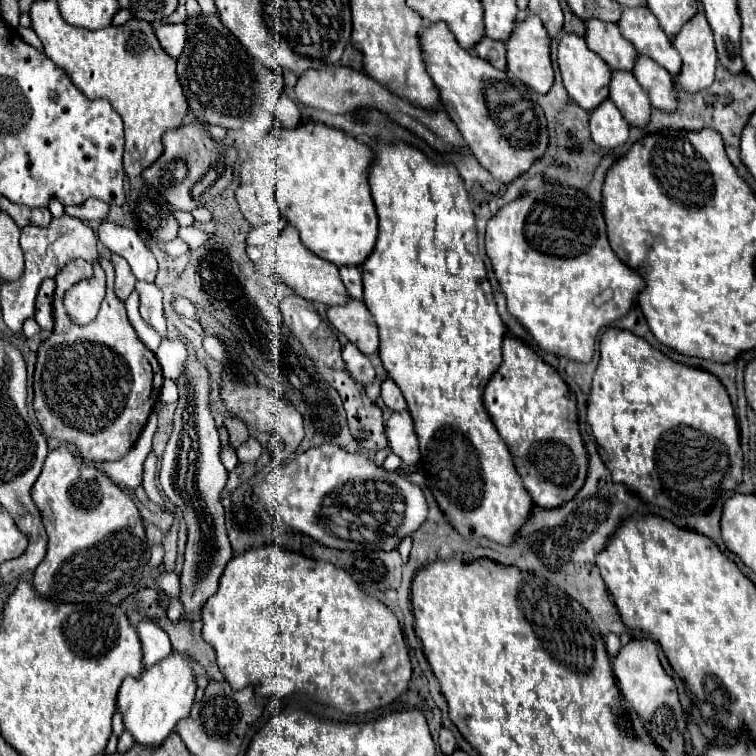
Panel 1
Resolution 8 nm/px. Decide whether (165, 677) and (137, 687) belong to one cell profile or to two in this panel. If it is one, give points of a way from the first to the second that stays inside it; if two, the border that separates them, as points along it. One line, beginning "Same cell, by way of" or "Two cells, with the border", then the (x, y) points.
Same cell, by way of (136, 695)

